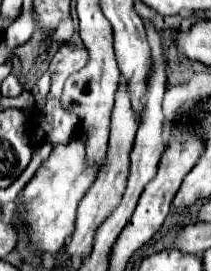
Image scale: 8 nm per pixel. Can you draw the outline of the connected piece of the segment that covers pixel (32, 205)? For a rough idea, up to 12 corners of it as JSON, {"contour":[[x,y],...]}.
{"contour":[[84,135],[56,145],[24,187],[34,249],[58,253],[98,175]]}

